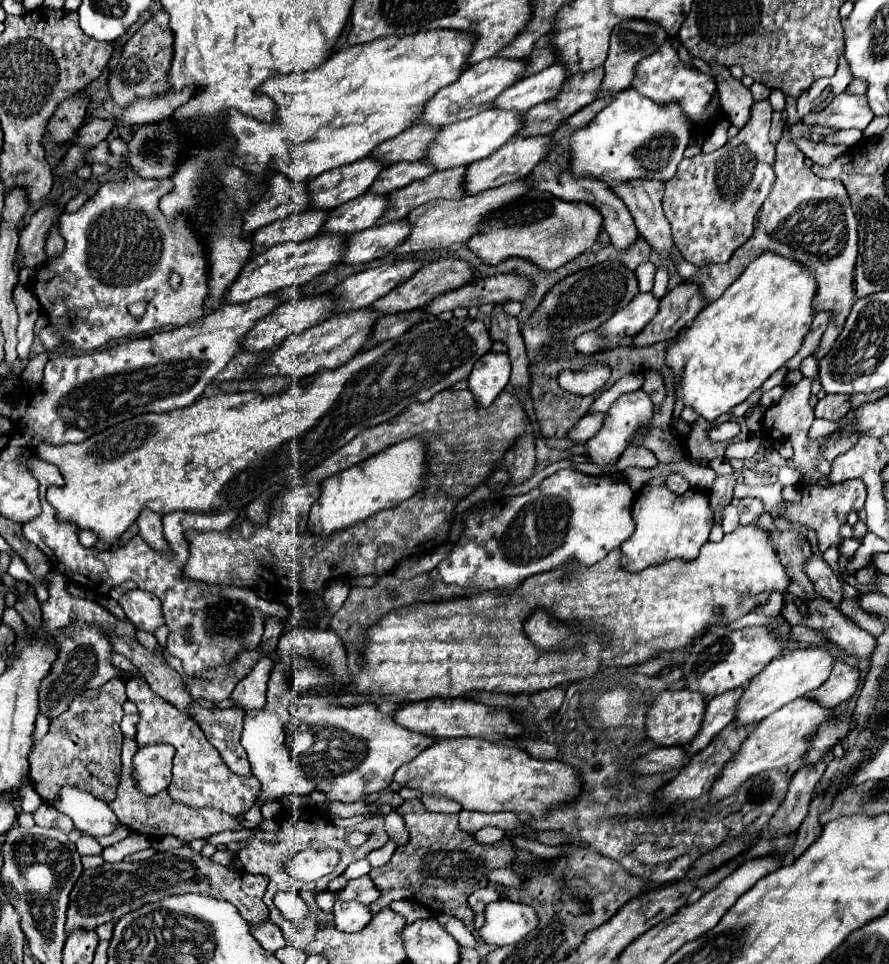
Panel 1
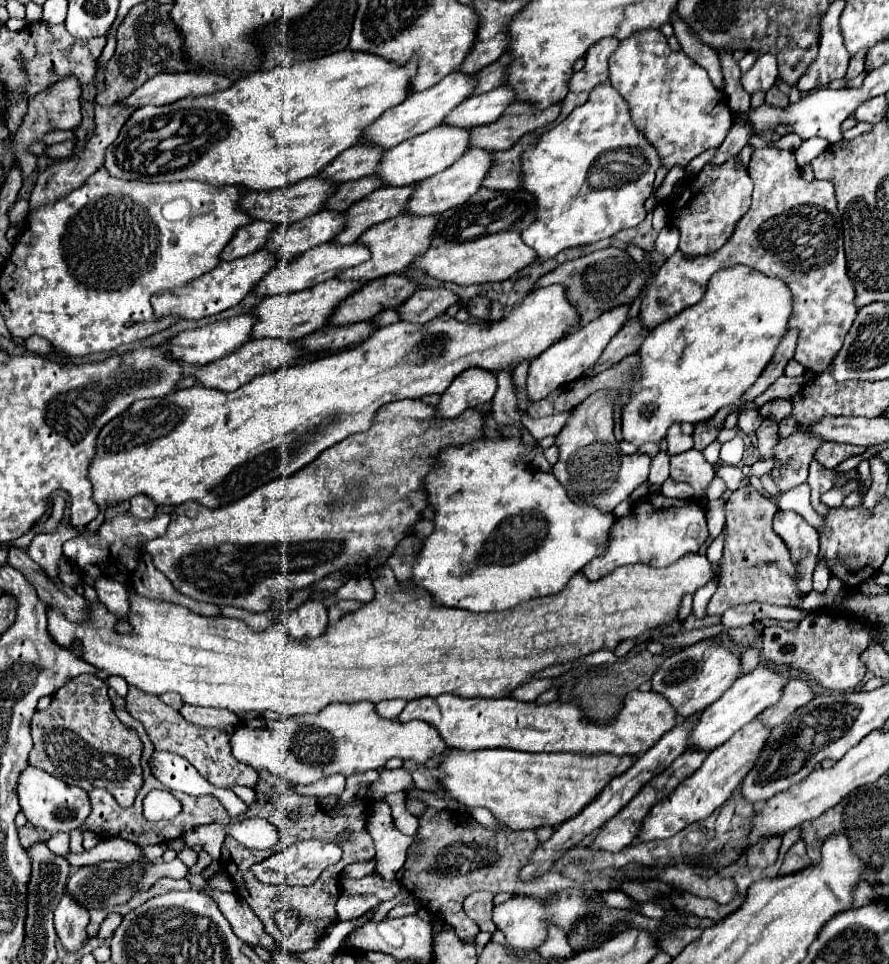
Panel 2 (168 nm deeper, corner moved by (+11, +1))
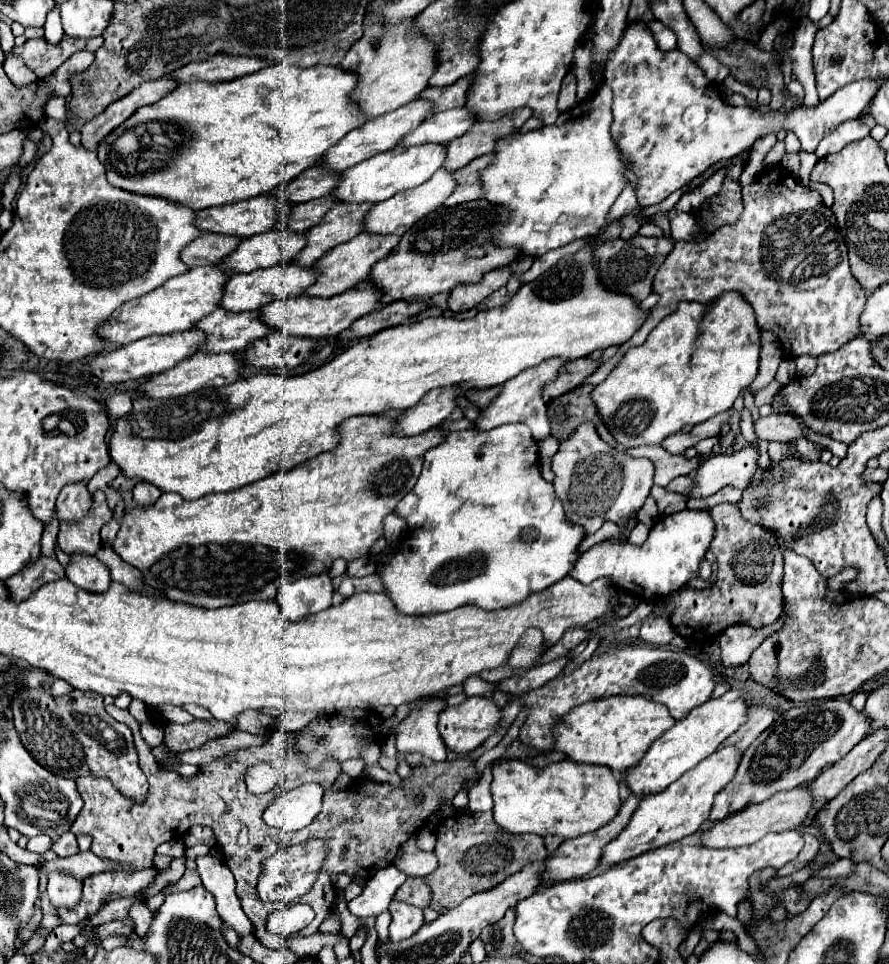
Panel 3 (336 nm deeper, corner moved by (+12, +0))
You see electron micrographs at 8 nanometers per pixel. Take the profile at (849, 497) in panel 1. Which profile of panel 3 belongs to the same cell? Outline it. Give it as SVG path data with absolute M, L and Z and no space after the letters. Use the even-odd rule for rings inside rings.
M691 475L677 477L677 479L673 479L673 481L667 485L669 491L673 491L673 493L683 493L683 495L687 495L687 493L691 491L691 487L693 487L693 477L691 477Z

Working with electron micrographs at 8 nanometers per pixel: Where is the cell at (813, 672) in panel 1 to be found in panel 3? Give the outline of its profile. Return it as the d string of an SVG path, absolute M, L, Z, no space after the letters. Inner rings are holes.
M729 689L723 697L709 699L707 703L695 707L689 717L677 721L665 735L661 735L645 753L639 765L631 767L625 775L623 781L633 793L639 795L651 795L651 793L661 793L667 789L677 777L681 777L685 771L689 771L693 765L709 757L717 747L733 735L745 721L749 713L749 703L743 699L741 689Z

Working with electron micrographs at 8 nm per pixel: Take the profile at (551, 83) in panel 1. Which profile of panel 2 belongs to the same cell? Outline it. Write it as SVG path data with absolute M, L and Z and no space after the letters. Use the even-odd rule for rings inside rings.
M498 86L486 94L466 98L466 102L462 102L462 106L456 106L450 112L450 118L446 118L446 122L442 124L462 126L466 130L476 128L476 126L486 126L498 120L502 112L506 110L506 106L512 104L512 100L514 100L512 88Z

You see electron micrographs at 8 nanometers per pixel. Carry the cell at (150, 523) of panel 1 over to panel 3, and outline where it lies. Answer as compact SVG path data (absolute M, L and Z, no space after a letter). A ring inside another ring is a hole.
M137 483L133 487L133 501L137 503L137 507L151 507L151 505L155 505L159 495L161 495L161 491L157 491L157 487L153 487L151 483Z

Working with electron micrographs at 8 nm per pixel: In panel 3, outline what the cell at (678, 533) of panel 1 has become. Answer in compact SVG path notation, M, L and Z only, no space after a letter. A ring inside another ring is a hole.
M683 509L671 515L659 517L651 527L649 537L643 545L631 543L611 543L603 541L585 551L577 567L569 573L581 583L593 583L599 577L609 577L615 586L627 589L631 595L647 601L661 601L673 591L681 589L687 581L697 577L699 561L705 557L709 543L713 539L713 521L707 509Z

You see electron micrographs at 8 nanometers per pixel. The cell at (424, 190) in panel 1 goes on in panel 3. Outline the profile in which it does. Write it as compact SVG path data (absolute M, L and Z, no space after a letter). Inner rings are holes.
M337 203L325 215L323 223L307 231L309 243L305 251L301 251L301 255L297 255L297 259L293 261L305 263L305 267L313 265L317 263L317 259L321 259L327 251L331 251L339 243L359 235L363 231L363 223L371 207L373 203Z

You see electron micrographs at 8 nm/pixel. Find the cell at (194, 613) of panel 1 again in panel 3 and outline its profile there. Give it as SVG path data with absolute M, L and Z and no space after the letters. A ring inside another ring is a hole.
M97 491L93 495L93 507L89 511L89 517L81 519L81 523L61 527L57 535L59 549L69 555L95 555L99 547L97 541L101 541L99 531L107 521L111 521L111 517L113 513L107 507L103 491Z

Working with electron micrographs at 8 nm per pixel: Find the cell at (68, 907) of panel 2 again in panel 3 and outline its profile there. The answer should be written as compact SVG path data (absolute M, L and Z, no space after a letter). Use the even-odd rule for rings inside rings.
M51 873L47 893L49 893L53 907L55 909L77 907L79 901L81 901L81 885L83 883L77 881L75 877L69 877L69 875L63 875L63 873Z

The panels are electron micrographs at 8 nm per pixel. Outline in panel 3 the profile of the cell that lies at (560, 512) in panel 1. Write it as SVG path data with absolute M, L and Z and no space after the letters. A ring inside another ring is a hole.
M525 423L501 425L501 427L495 427L493 431L479 431L479 429L453 431L447 435L447 439L441 445L437 445L425 453L421 477L417 479L415 487L405 495L405 499L401 499L401 503L397 505L397 511L395 511L409 525L407 537L405 537L403 545L399 547L399 551L389 559L389 563L385 563L379 569L379 575L385 583L385 591L389 591L397 611L401 611L405 615L429 615L429 613L449 611L449 609L455 609L461 605L477 605L479 609L485 609L485 611L497 611L497 609L521 603L529 595L555 585L557 581L561 581L563 577L567 577L571 573L571 569L575 567L575 563L581 555L579 545L585 539L585 531L581 525L573 525L567 521L563 503L557 499L553 483L545 481L539 473L537 459L539 459L539 443L531 437L531 431Z

